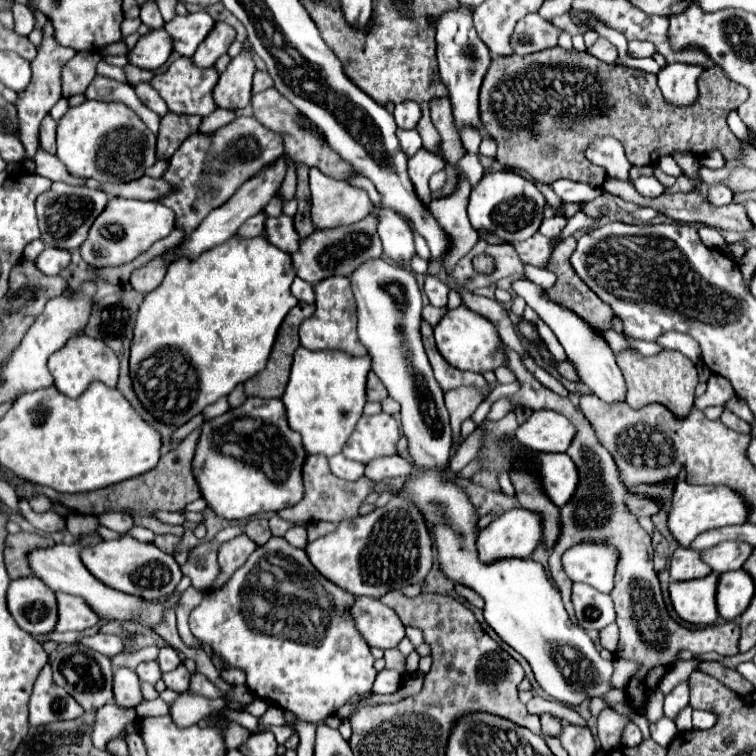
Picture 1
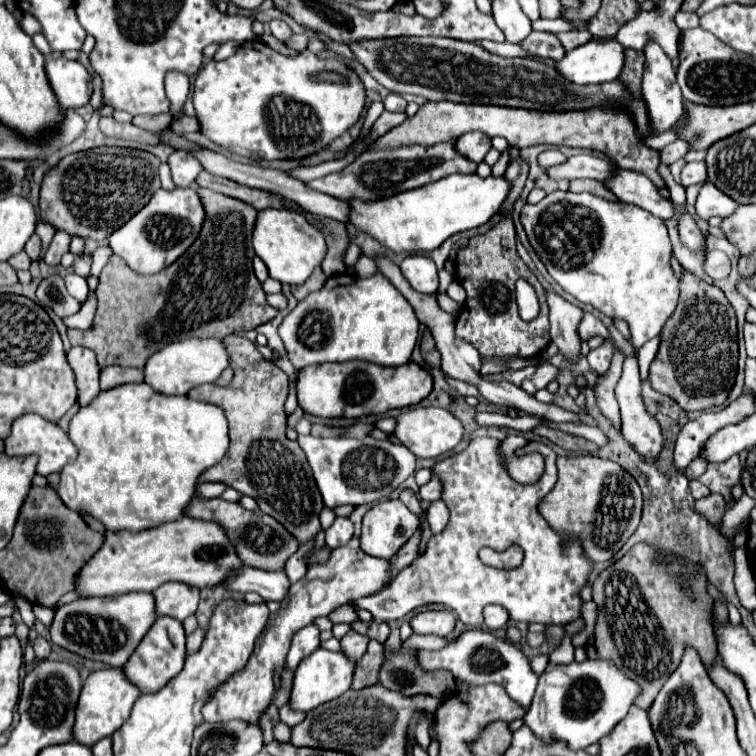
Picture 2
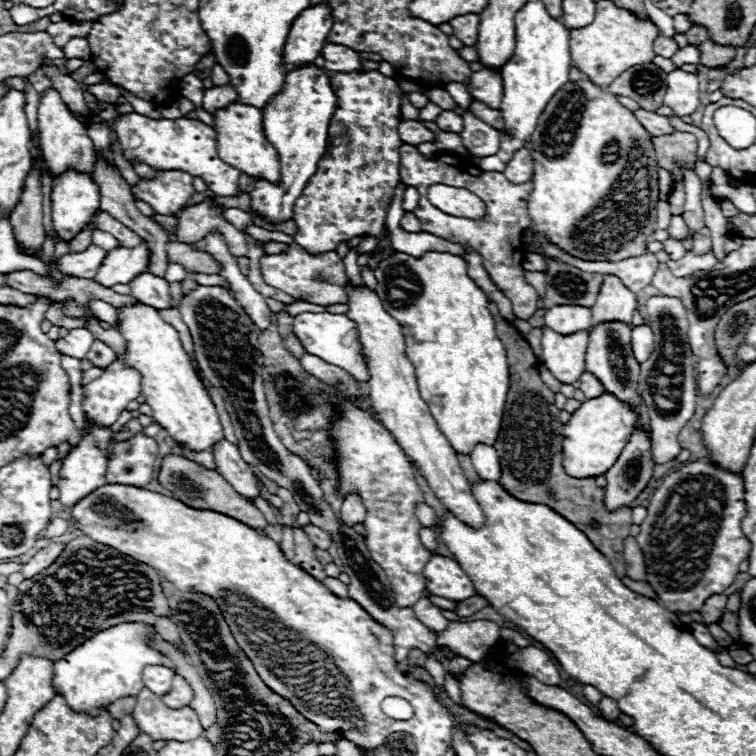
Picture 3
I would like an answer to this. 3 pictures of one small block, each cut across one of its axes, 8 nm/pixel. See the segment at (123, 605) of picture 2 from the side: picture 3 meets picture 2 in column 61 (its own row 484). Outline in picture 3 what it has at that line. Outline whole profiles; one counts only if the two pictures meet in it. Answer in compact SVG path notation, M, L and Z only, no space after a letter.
M636 426L628 446L616 460L616 464L606 472L606 506L610 510L630 504L652 478L654 460L650 454L650 440L644 436L642 426Z

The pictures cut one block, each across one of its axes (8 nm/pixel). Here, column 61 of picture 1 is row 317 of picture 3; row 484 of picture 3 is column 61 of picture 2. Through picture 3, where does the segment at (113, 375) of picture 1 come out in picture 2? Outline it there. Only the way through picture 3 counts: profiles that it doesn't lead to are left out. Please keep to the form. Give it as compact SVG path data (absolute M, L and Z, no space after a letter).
M24 414L20 420L12 424L12 434L6 438L6 456L38 456L36 464L36 474L40 476L50 476L52 472L60 472L66 464L72 464L76 460L76 446L70 442L66 432L58 426L52 424L36 414Z

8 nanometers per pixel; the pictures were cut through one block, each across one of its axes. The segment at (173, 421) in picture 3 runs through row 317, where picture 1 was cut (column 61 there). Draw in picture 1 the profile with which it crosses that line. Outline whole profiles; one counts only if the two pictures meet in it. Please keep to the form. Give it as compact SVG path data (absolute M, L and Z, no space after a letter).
M84 100L70 108L58 122L56 144L56 156L72 176L96 178L100 182L136 180L156 162L156 136L144 126L140 116L122 102Z

